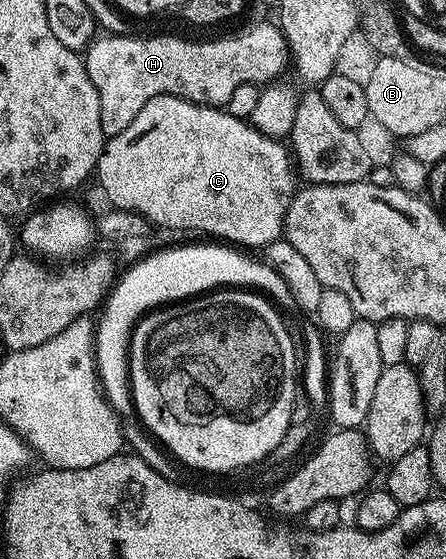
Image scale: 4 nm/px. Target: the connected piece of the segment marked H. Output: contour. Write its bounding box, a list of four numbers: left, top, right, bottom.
[84,22,292,139]

